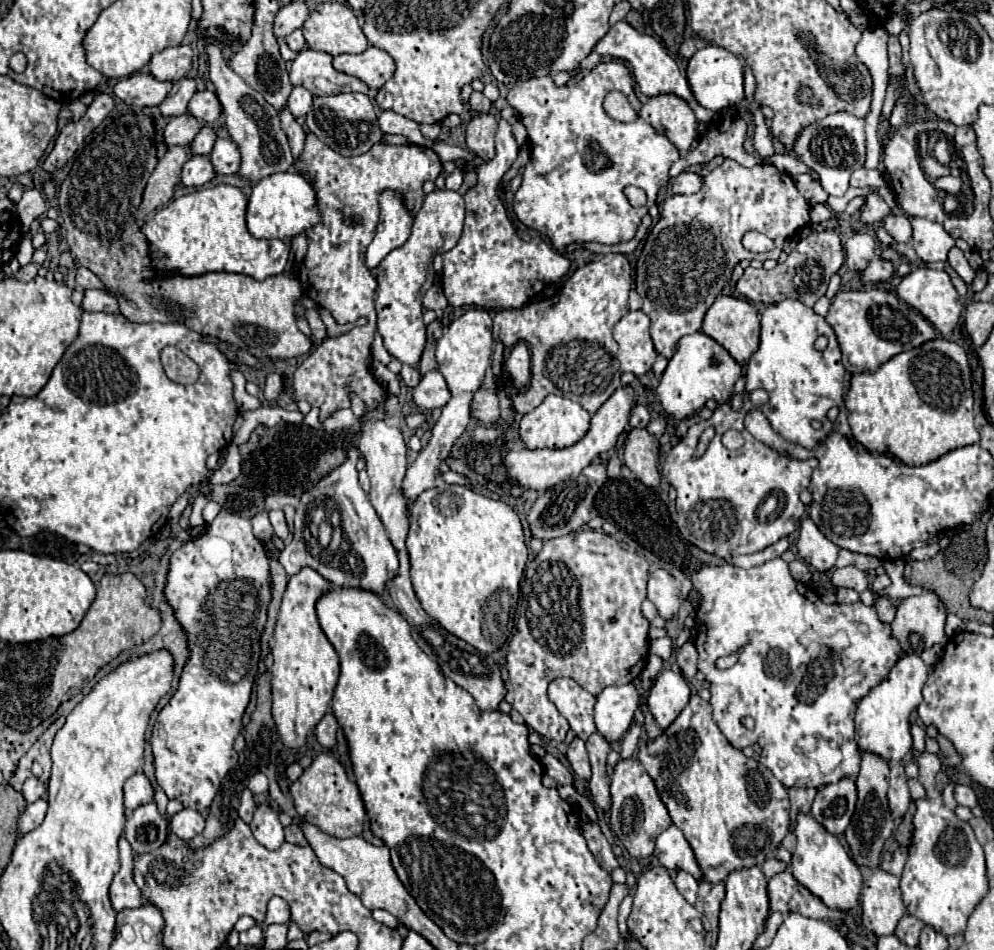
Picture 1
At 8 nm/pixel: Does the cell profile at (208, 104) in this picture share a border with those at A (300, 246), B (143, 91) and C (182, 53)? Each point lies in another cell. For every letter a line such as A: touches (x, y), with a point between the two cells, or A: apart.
A: apart
B: apart
C: apart

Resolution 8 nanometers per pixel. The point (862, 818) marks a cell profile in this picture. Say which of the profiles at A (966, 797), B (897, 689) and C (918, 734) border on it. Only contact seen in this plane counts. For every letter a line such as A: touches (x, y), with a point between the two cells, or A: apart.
A: apart
B: touches (877, 755)
C: apart

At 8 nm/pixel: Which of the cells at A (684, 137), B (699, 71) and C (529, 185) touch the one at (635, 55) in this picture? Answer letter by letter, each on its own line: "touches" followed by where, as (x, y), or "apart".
A: touches (671, 93)
B: touches (688, 84)
C: touches (622, 62)

